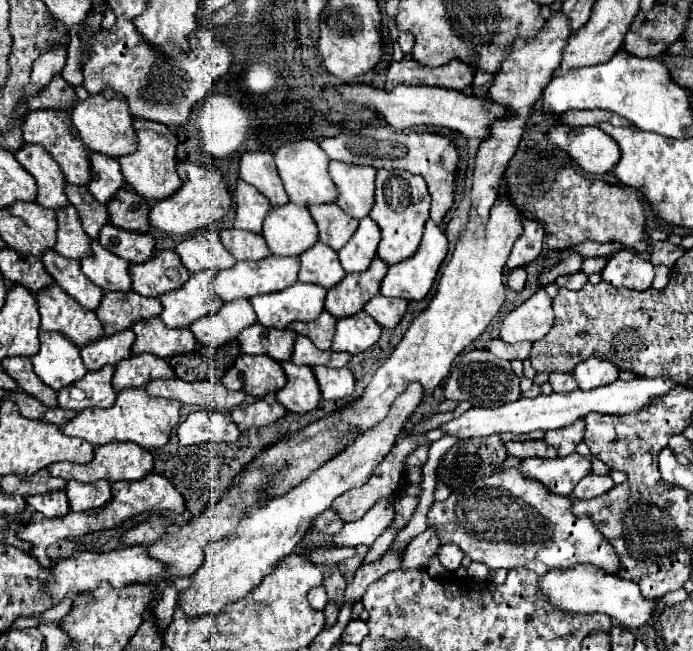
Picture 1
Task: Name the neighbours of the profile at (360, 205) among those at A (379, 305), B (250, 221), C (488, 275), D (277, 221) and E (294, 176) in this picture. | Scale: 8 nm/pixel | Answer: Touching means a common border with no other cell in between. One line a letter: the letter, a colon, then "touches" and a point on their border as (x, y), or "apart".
A: apart
B: apart
C: apart
D: apart
E: touches (333, 180)

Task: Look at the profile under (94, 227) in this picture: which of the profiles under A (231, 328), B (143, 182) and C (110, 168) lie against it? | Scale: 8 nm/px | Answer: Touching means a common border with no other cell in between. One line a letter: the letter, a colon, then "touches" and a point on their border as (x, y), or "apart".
A: apart
B: apart
C: touches (94, 197)

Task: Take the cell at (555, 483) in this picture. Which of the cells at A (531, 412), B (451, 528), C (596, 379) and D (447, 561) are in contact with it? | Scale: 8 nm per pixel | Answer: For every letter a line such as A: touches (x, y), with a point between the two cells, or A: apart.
A: apart
B: touches (542, 483)
C: apart
D: apart

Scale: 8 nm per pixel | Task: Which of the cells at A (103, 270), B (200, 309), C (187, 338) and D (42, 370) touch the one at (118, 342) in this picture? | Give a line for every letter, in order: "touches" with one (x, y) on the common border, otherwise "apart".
A: apart
B: apart
C: touches (134, 340)
D: touches (82, 360)

